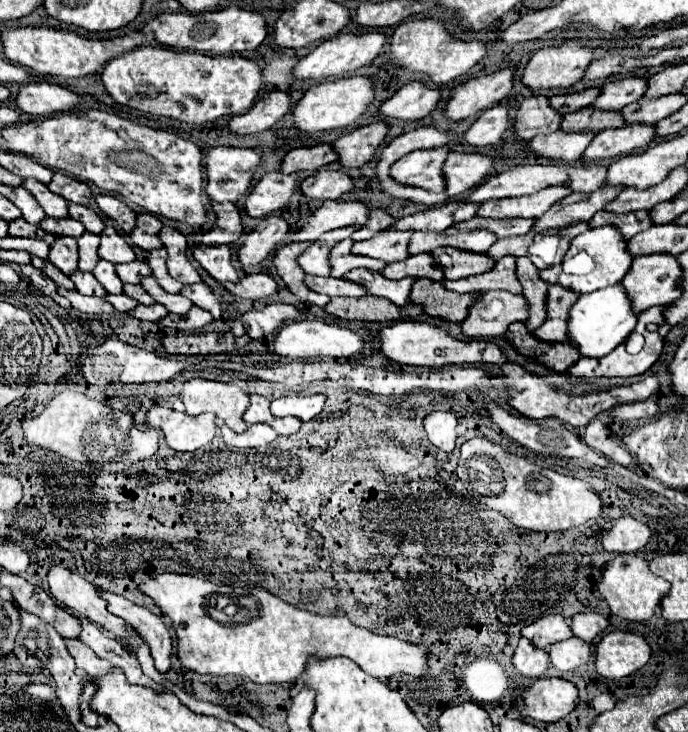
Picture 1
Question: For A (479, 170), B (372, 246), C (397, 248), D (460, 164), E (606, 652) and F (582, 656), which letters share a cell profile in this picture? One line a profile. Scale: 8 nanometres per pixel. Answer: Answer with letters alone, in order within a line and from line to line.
A D
B C
E
F

